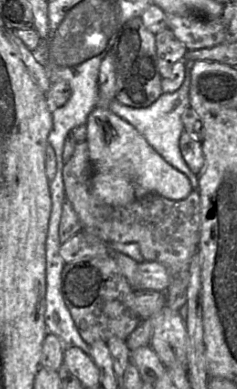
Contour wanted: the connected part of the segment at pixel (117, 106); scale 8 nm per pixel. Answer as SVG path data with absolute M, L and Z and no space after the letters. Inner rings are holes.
M186 61L185 78L182 86L173 93L163 93L156 101L145 108L134 108L119 103L116 99L109 104L109 109L116 115L131 124L148 142L148 144L160 154L168 164L184 173L190 180L193 190L199 193L199 175L193 173L186 164L181 150L180 137L184 131L181 115L186 108L190 107L189 89L191 82L191 68L193 62Z

